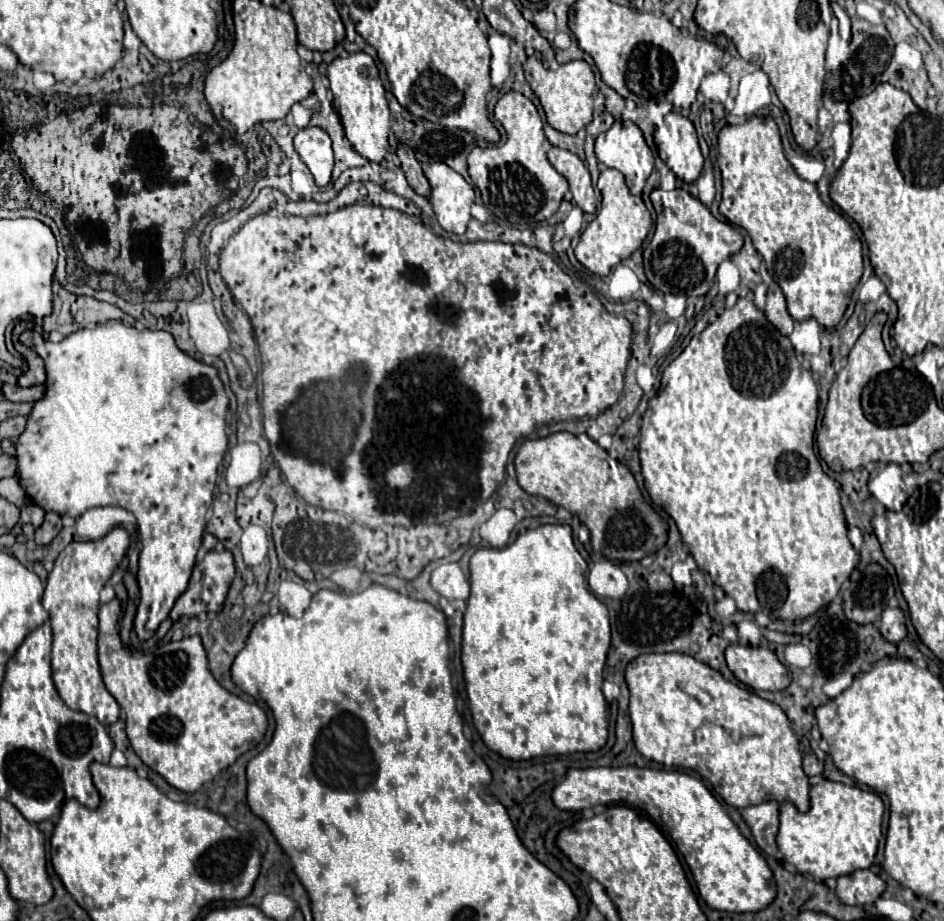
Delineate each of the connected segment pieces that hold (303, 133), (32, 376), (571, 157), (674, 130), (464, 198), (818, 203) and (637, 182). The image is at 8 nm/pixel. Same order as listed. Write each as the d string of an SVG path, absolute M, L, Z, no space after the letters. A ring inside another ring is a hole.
M318 126L302 128L294 138L294 148L296 148L298 156L302 158L302 162L310 168L310 172L316 180L316 186L320 186L320 188L328 186L332 168L334 168L330 136Z
M14 340L14 348L24 356L24 360L28 362L28 372L20 376L18 384L22 388L30 388L30 386L36 386L36 384L44 384L46 380L46 370L44 370L44 360L30 348L22 346L18 340Z
M552 146L548 150L548 160L568 180L574 202L585 213L596 213L598 200L592 182L590 182L590 172L588 172L586 164L576 154L572 154L568 150L562 150L562 148L556 148L556 146Z
M668 112L664 116L664 128L656 128L654 142L660 158L670 170L684 182L694 182L700 176L704 158L698 146L694 124L682 114Z
M423 162L421 167L432 188L428 200L431 205L434 205L434 214L436 214L440 226L452 234L464 234L468 220L472 218L470 216L470 206L474 202L472 186L456 170L452 170L444 162Z
M754 116L744 124L726 124L718 134L716 159L722 176L720 214L750 234L786 296L790 316L816 318L824 328L834 328L862 276L862 242L852 224L822 202L816 184L802 180L794 168L790 172L772 118Z
M616 120L610 130L602 132L596 138L596 158L604 166L622 172L632 194L640 194L642 192L642 188L644 188L652 168L654 168L654 156L652 156L650 148L644 142L644 136L642 136L640 128L636 128L636 124L630 122L630 120Z

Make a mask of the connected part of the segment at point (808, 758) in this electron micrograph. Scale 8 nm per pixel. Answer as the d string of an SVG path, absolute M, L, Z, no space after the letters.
M806 754L803 757L802 766L804 772L808 776L816 776L816 774L822 774L822 764L818 762L815 754Z

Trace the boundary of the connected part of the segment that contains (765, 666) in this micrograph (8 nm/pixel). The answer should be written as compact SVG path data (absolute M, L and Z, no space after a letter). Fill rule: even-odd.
M730 644L726 648L726 662L728 668L734 672L734 676L750 686L752 690L784 690L790 684L790 672L788 668L776 658L776 654L766 646L742 646L742 644Z

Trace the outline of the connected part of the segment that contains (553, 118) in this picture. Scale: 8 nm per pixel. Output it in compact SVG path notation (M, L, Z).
M538 55L528 57L524 64L524 74L530 88L538 96L548 124L564 134L576 134L580 128L588 126L592 122L594 112L594 92L596 92L596 80L592 68L584 60L572 60L562 64L558 70L544 68Z

